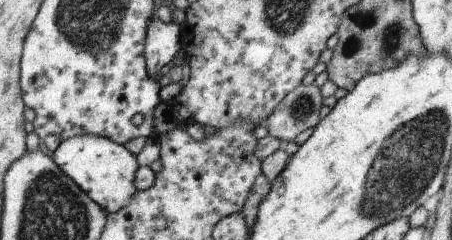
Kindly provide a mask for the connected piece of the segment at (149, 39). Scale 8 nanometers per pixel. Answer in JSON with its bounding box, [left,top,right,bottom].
[144,20,183,89]

